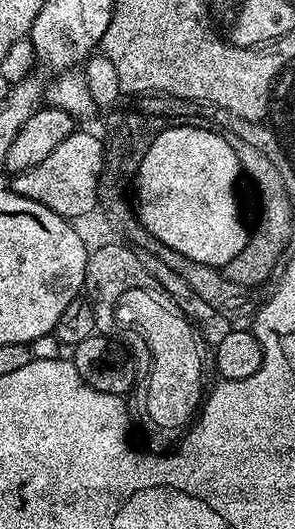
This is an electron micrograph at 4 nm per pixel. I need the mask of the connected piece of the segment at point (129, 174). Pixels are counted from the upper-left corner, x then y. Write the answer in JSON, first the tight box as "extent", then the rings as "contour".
{"extent":[98,111,264,321],"contour":[[[110,111],[107,113],[106,131],[110,136],[105,136],[102,144],[102,176],[98,182],[98,207],[108,217],[113,230],[127,244],[133,245],[139,252],[147,251],[152,253],[152,257],[160,257],[160,261],[164,261],[164,265],[168,265],[168,269],[174,270],[192,288],[192,293],[196,293],[196,297],[200,297],[203,301],[208,301],[208,305],[212,305],[215,316],[219,320],[222,318],[223,321],[229,321],[236,317],[251,318],[263,302],[264,295],[261,295],[261,290],[237,284],[232,280],[226,279],[226,276],[219,268],[209,267],[200,261],[192,261],[192,257],[184,257],[184,253],[176,253],[172,249],[168,249],[156,237],[152,237],[152,233],[145,231],[142,228],[142,224],[138,221],[135,208],[132,206],[132,184],[135,182],[138,166],[142,160],[142,152],[148,142],[148,137],[159,135],[167,125],[168,119],[165,119],[162,115],[145,115],[142,111]]]}

